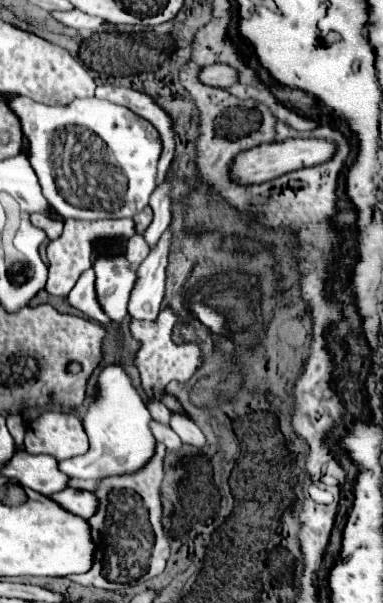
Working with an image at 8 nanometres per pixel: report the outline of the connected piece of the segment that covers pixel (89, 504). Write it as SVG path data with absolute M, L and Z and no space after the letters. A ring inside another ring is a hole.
M65 488L65 492L59 492L57 496L53 496L53 500L57 500L57 504L61 504L65 510L69 510L81 518L91 518L99 508L97 496L87 490Z

